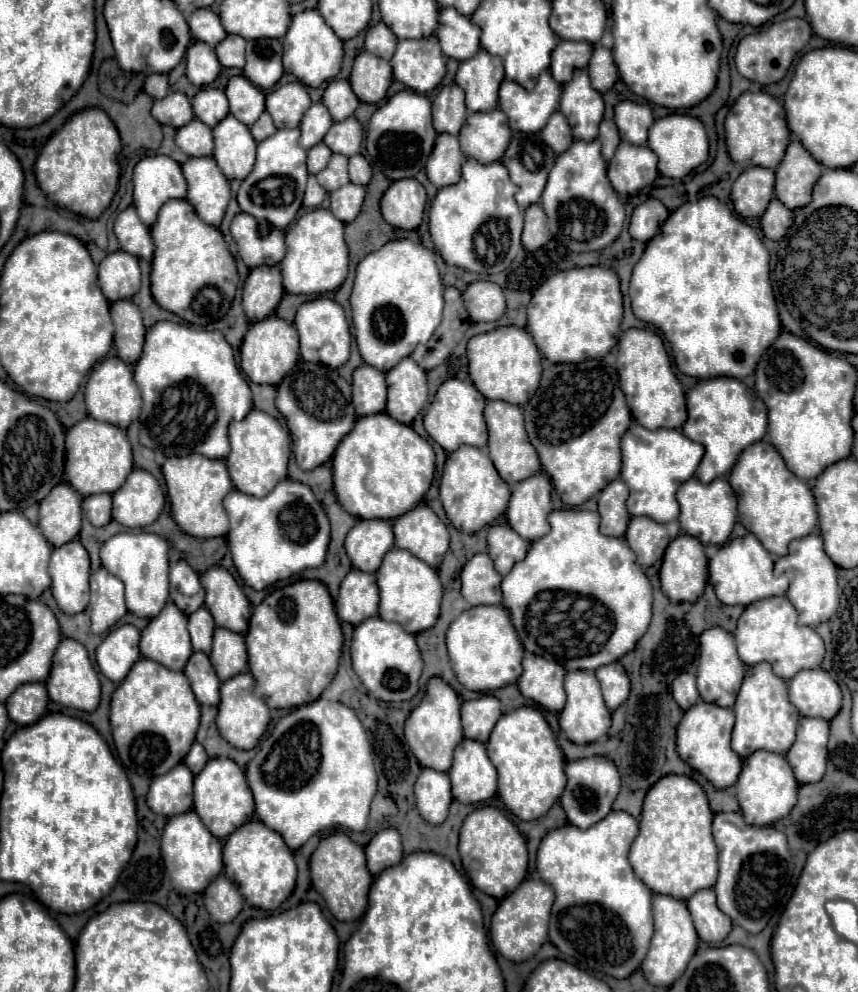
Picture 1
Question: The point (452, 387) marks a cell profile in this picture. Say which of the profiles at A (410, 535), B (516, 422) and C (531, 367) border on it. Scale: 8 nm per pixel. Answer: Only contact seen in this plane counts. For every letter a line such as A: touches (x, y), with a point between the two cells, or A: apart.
A: apart
B: touches (485, 423)
C: touches (477, 388)

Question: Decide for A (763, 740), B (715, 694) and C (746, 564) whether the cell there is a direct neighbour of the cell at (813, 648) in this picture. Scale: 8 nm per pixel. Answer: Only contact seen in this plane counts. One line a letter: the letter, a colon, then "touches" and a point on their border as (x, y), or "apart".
A: touches (771, 667)
B: touches (738, 650)
C: touches (765, 598)

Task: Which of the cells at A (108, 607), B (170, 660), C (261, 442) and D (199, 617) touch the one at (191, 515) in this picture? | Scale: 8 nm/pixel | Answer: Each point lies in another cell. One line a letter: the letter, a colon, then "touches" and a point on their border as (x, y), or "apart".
A: apart
B: apart
C: touches (228, 473)
D: apart

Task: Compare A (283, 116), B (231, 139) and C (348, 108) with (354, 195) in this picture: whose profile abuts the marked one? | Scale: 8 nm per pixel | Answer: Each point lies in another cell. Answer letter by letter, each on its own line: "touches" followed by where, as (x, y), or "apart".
A: apart
B: apart
C: apart

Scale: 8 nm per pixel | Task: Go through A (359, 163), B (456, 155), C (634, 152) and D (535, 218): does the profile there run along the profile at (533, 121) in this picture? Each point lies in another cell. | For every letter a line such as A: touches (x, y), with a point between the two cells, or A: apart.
A: apart
B: apart
C: apart
D: apart

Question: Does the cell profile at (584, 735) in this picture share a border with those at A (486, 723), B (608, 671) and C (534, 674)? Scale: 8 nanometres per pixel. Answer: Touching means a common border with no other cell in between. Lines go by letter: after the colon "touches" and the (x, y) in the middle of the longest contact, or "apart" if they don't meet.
A: apart
B: touches (601, 692)
C: touches (565, 691)

